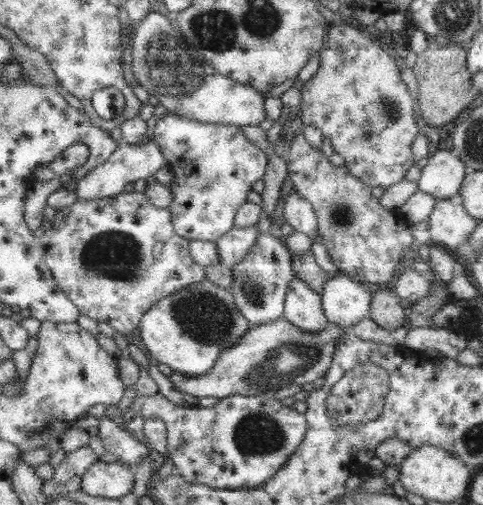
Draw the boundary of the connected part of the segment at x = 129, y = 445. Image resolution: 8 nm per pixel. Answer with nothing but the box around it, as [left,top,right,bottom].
[97,417,151,467]

